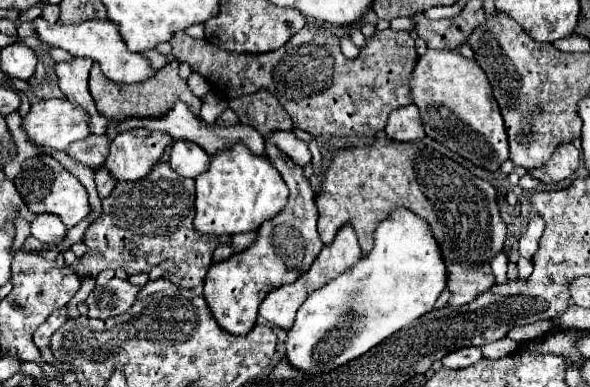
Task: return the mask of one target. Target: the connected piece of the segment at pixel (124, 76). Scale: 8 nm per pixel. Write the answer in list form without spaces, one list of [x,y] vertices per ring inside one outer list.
[[[35,18],[33,20],[37,26],[37,36],[39,40],[53,44],[57,48],[67,50],[71,56],[79,56],[79,58],[91,58],[93,62],[97,62],[101,66],[101,72],[117,84],[139,84],[149,80],[155,70],[151,68],[151,62],[141,56],[141,54],[133,54],[127,50],[117,26],[111,20],[91,20],[91,22],[83,22],[83,24],[73,24],[73,26],[63,26],[59,22],[49,24],[43,18]]]

